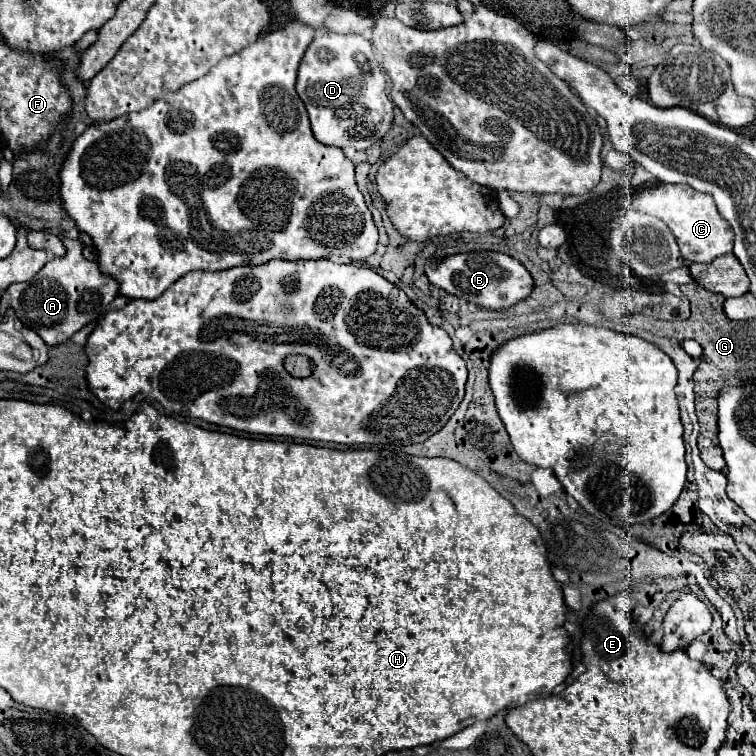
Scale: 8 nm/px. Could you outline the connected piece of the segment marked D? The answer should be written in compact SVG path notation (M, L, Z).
M328 30L318 34L300 62L296 92L310 114L314 138L326 146L352 146L354 150L368 150L372 144L380 142L394 124L394 102L386 94L386 74L372 52L370 40L364 36L334 34Z

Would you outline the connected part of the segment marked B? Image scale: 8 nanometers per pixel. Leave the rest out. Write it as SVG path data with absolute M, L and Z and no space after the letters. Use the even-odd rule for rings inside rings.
M466 252L446 256L444 260L428 260L424 272L430 284L488 310L510 308L512 304L524 300L534 288L528 270L516 258L502 252Z

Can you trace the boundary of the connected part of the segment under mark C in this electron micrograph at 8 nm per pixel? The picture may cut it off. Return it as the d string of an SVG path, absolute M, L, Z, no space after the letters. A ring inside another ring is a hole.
M652 184L652 186L640 188L638 194L630 200L630 204L638 212L654 214L656 218L666 222L686 262L712 262L714 258L732 252L734 232L730 224L720 216L712 196L708 194L696 192L686 184Z

